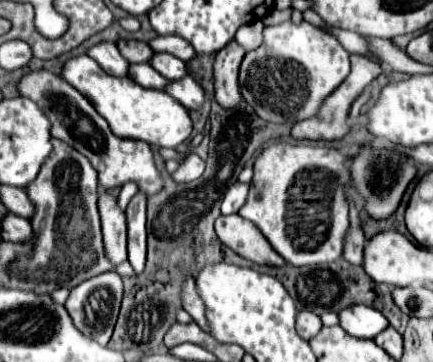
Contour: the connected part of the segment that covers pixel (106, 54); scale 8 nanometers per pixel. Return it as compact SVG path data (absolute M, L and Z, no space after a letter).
M99 42L87 50L87 56L91 56L107 74L127 76L129 62L121 56L115 42Z

